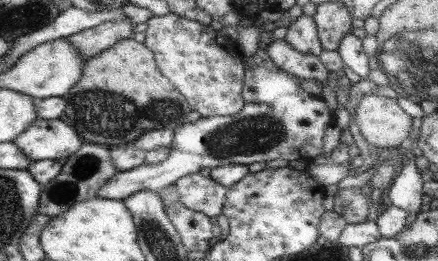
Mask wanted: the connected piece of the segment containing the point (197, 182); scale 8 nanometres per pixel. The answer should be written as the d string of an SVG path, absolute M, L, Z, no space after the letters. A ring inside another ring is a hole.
M198 173L180 177L168 190L175 190L184 208L202 213L212 220L220 215L227 192L222 185Z

